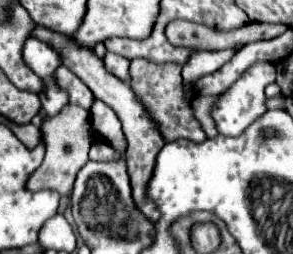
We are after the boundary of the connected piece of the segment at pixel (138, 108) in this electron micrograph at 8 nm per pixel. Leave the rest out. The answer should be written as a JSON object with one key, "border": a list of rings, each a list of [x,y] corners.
{"border":[[[35,25],[33,29],[33,37],[41,39],[43,43],[55,47],[55,51],[59,53],[61,57],[61,63],[65,67],[69,67],[91,91],[97,99],[103,99],[107,105],[113,107],[113,111],[117,113],[119,121],[123,123],[123,133],[125,133],[125,139],[127,139],[127,151],[125,151],[125,161],[127,161],[127,171],[129,171],[129,179],[131,179],[131,191],[133,191],[133,201],[135,201],[135,207],[139,207],[139,211],[151,221],[155,223],[159,219],[159,211],[157,207],[147,199],[145,195],[145,185],[147,185],[147,179],[151,179],[151,171],[155,167],[155,157],[157,153],[161,151],[163,147],[163,139],[155,127],[155,123],[149,119],[147,111],[143,109],[143,105],[137,101],[137,97],[133,95],[131,87],[117,79],[115,75],[107,73],[103,61],[95,55],[93,49],[89,47],[81,47],[79,43],[75,43],[75,39],[71,35],[63,35],[63,33],[57,33],[57,31],[51,31],[47,27],[41,27],[41,25]]]}

